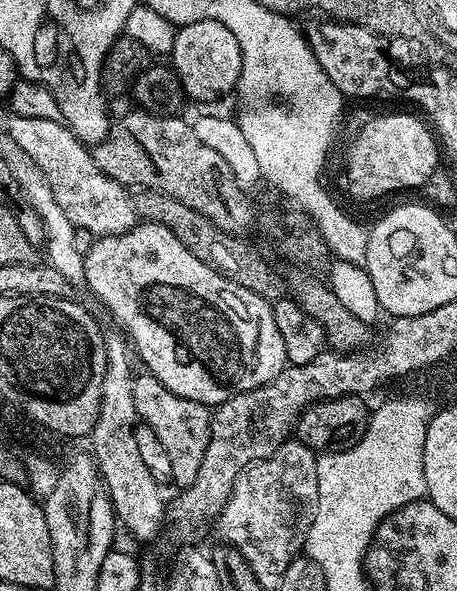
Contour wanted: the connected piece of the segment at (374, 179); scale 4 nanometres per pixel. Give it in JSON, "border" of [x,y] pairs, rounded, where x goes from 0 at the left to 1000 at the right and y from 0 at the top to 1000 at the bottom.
{"border":[[[829,195],[788,218],[786,230],[768,249],[768,264],[759,269],[759,310],[781,335],[829,337],[836,330],[860,328],[862,323],[891,323],[897,316],[917,320],[939,306],[939,299],[947,299],[963,281],[965,249],[945,217],[928,208],[908,195]]]}

